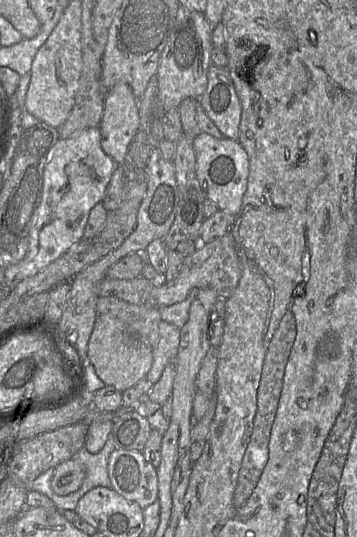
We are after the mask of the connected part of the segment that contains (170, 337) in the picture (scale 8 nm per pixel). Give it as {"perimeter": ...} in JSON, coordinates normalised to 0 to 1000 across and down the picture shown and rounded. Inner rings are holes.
{"perimeter":[[[448,598],[445,633],[437,646],[426,648],[429,676],[409,698],[409,706],[423,713],[437,713],[451,702],[462,683],[490,669],[504,642],[504,613],[490,605]]]}

